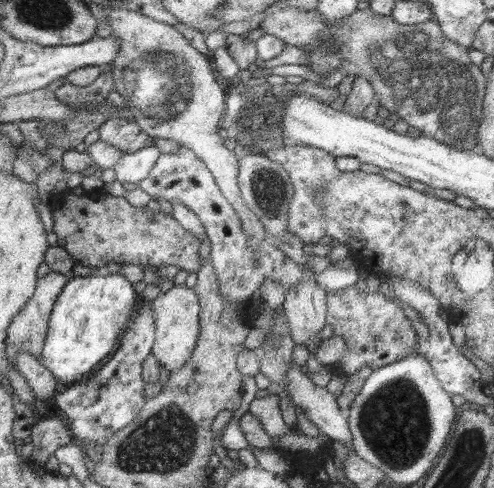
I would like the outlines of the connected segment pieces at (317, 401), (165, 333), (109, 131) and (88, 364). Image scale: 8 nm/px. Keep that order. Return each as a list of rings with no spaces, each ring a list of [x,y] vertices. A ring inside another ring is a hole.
[[[292,362],[292,368],[286,374],[291,401],[296,407],[301,406],[304,416],[319,428],[320,434],[347,446],[353,455],[354,440],[346,412],[336,403],[337,396],[328,392],[327,388],[316,386],[300,369],[301,366]]]
[[[174,285],[151,302],[154,308],[154,317],[157,318],[156,343],[154,344],[154,357],[169,374],[183,368],[192,358],[194,340],[199,337],[198,326],[198,300],[194,298],[194,289],[182,285]]]
[[[114,116],[97,129],[100,139],[127,153],[154,145],[153,137],[144,132],[136,121],[129,122],[127,119]]]
[[[98,272],[88,276],[70,276],[56,307],[49,319],[49,331],[45,337],[45,347],[40,356],[41,364],[54,374],[58,384],[66,386],[82,381],[86,374],[90,374],[116,346],[118,336],[122,330],[128,327],[132,306],[138,300],[138,294],[134,290],[134,284],[128,282],[125,276],[111,274],[109,272]]]

